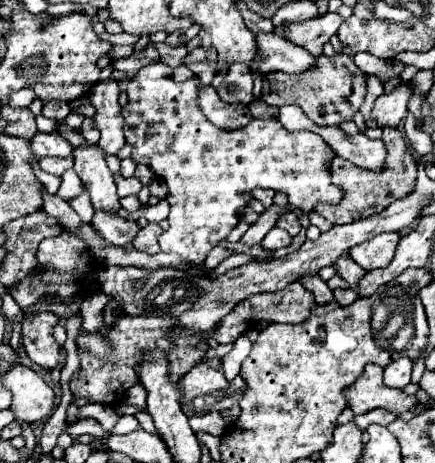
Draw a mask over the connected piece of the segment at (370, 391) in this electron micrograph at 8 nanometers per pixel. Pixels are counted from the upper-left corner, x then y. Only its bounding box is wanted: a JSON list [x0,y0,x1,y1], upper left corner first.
[348,365,416,417]

